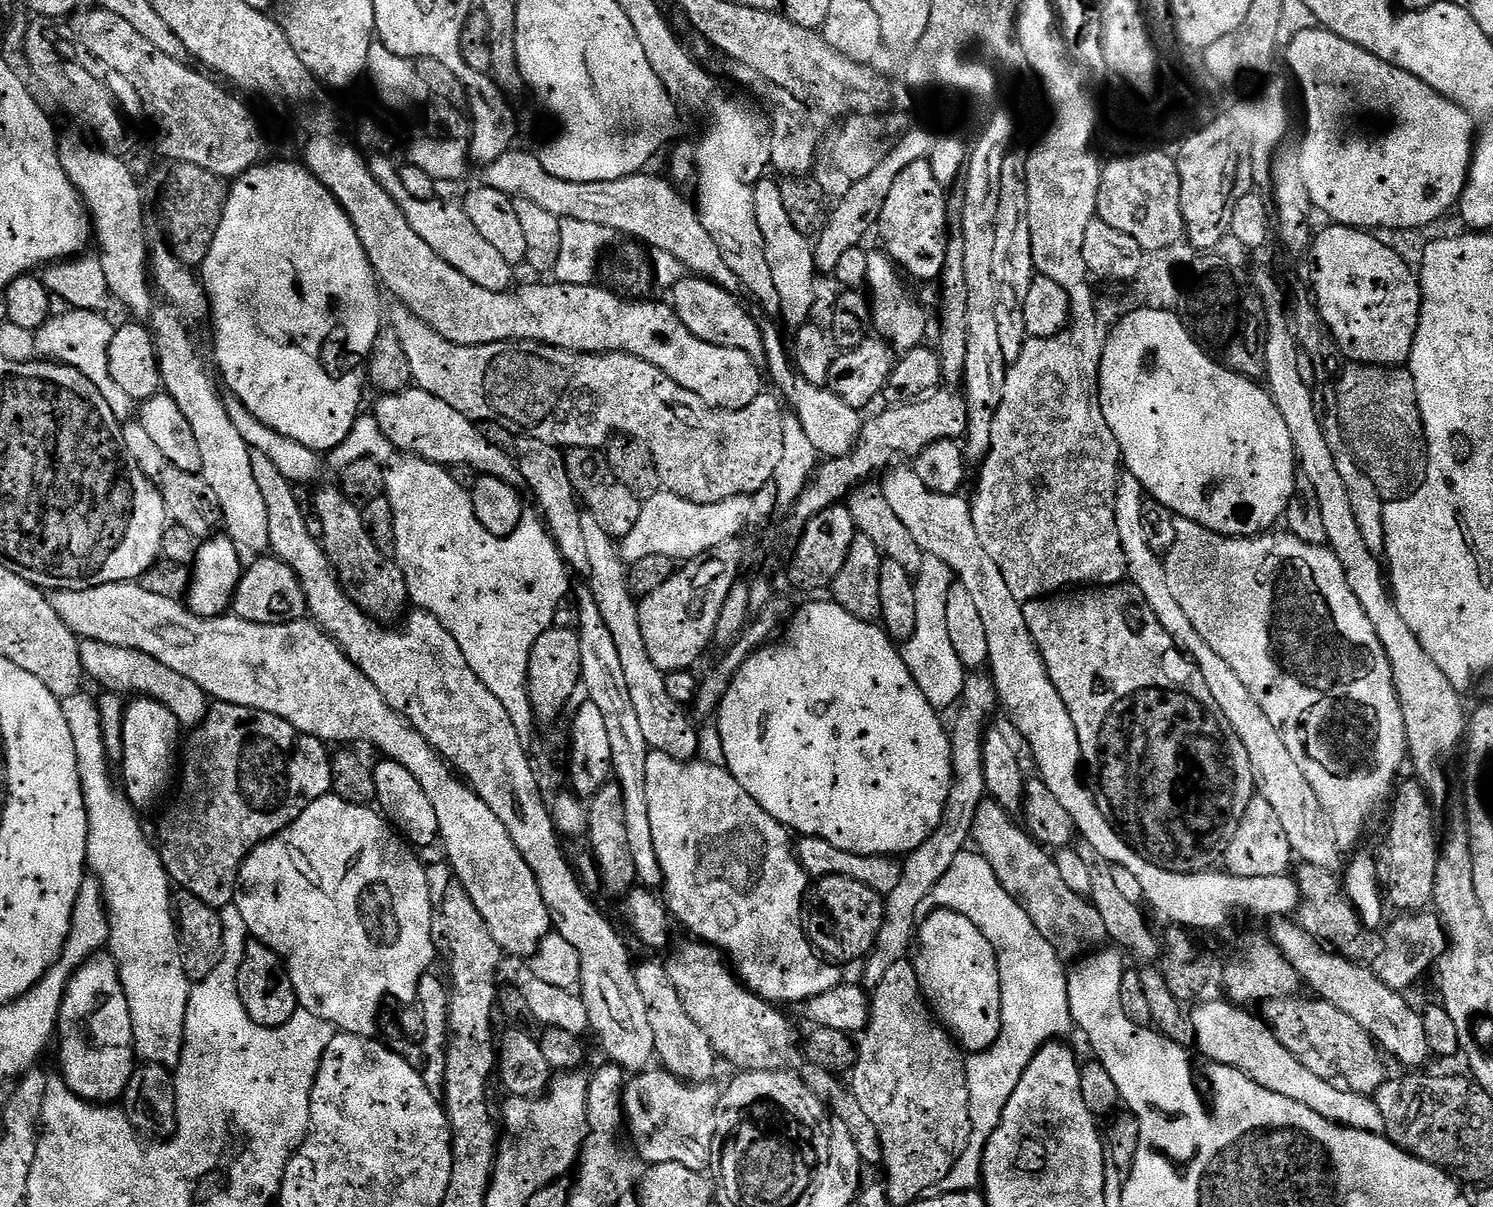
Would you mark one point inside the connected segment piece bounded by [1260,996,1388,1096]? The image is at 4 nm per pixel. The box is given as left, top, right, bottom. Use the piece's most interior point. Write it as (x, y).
(1328, 1042)

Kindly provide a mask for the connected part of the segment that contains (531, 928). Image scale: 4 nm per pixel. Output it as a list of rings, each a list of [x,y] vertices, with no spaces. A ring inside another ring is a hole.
[[[139,582],[107,584],[106,586],[94,586],[93,588],[58,588],[48,596],[48,601],[50,606],[54,608],[54,614],[58,614],[58,618],[62,618],[62,622],[66,622],[66,626],[70,626],[72,633],[80,640],[106,642],[110,646],[122,646],[126,650],[142,650],[142,654],[150,654],[150,658],[158,658],[158,662],[162,662],[162,666],[170,666],[170,670],[178,670],[178,674],[198,682],[198,686],[202,686],[204,693],[213,701],[221,700],[238,706],[250,706],[254,710],[266,710],[266,714],[274,714],[278,718],[290,722],[290,726],[294,726],[299,732],[310,734],[329,745],[336,744],[332,746],[348,746],[351,745],[348,744],[351,740],[361,740],[364,744],[373,744],[378,751],[384,752],[380,754],[383,754],[387,759],[406,766],[406,770],[410,770],[410,774],[414,774],[414,778],[418,778],[418,786],[422,786],[422,790],[426,790],[426,798],[434,806],[434,814],[438,818],[438,830],[440,831],[439,843],[444,844],[444,852],[448,855],[446,860],[454,873],[455,879],[466,890],[466,894],[470,894],[474,906],[478,906],[478,914],[482,914],[482,918],[486,918],[486,926],[490,926],[490,934],[494,934],[494,942],[498,942],[501,953],[508,955],[509,952],[512,956],[531,957],[532,953],[536,951],[536,947],[539,946],[540,939],[548,935],[552,923],[550,922],[550,914],[542,902],[542,892],[538,890],[534,870],[530,870],[530,866],[526,866],[526,858],[522,858],[522,854],[518,854],[518,846],[514,846],[510,834],[506,834],[506,828],[502,826],[502,822],[498,822],[494,810],[490,810],[490,806],[486,806],[486,802],[482,802],[482,798],[478,798],[475,790],[468,787],[467,783],[453,771],[448,761],[433,750],[430,742],[426,742],[426,738],[422,738],[422,734],[418,734],[418,730],[414,730],[412,725],[400,713],[394,711],[388,705],[386,698],[382,698],[382,694],[378,694],[378,686],[374,686],[374,682],[370,682],[370,678],[366,678],[366,674],[362,674],[362,670],[358,670],[358,666],[354,666],[354,662],[350,662],[348,655],[311,619],[305,618],[294,622],[282,622],[281,624],[259,624],[258,622],[246,622],[235,614],[201,618],[195,616],[180,600],[171,600],[170,598],[162,598],[158,594],[150,594],[150,590],[143,588]]]

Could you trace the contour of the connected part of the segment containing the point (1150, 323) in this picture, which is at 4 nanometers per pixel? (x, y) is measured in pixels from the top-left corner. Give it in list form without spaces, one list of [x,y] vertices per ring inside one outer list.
[[[1143,306],[1137,307],[1136,310],[1137,312],[1130,313],[1129,311],[1121,317],[1116,326],[1112,328],[1108,339],[1103,341],[1100,354],[1100,405],[1102,414],[1106,418],[1106,426],[1110,426],[1120,447],[1122,464],[1126,472],[1138,478],[1145,493],[1151,499],[1162,502],[1162,506],[1166,506],[1176,517],[1181,516],[1198,522],[1203,528],[1208,528],[1220,536],[1237,538],[1259,536],[1275,529],[1281,523],[1286,506],[1294,494],[1298,465],[1290,430],[1286,430],[1286,421],[1282,419],[1282,414],[1278,414],[1278,406],[1274,406],[1267,387],[1217,364],[1188,333],[1188,327],[1184,325],[1183,320],[1175,311],[1150,309]]]

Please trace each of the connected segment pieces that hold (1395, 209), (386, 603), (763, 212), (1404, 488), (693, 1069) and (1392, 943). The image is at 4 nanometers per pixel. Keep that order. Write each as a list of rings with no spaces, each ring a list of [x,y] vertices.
[[[1316,27],[1314,30],[1306,30],[1303,34],[1298,34],[1298,38],[1294,38],[1294,42],[1290,42],[1286,46],[1288,52],[1288,68],[1296,75],[1296,80],[1300,83],[1300,88],[1304,91],[1304,108],[1308,111],[1308,133],[1304,136],[1304,141],[1299,141],[1300,149],[1300,165],[1302,166],[1302,178],[1306,182],[1306,190],[1310,190],[1310,198],[1312,199],[1313,209],[1317,213],[1325,212],[1329,216],[1331,223],[1336,226],[1346,228],[1363,228],[1365,230],[1380,230],[1376,228],[1424,228],[1427,224],[1432,224],[1435,220],[1440,220],[1448,211],[1455,209],[1460,203],[1460,196],[1464,193],[1464,183],[1468,181],[1468,168],[1472,164],[1472,149],[1474,147],[1474,121],[1468,115],[1466,110],[1462,110],[1454,102],[1450,102],[1442,94],[1438,94],[1430,86],[1426,86],[1426,82],[1422,82],[1418,78],[1414,78],[1414,74],[1410,74],[1406,70],[1396,68],[1393,64],[1382,62],[1374,54],[1370,54],[1366,50],[1362,50],[1358,46],[1354,46],[1350,42],[1346,42],[1346,38],[1338,38],[1338,34],[1328,31],[1326,28]]]
[[[335,485],[326,486],[315,491],[313,515],[317,516],[322,524],[321,548],[328,556],[328,560],[331,561],[336,579],[339,580],[340,586],[347,596],[359,606],[362,612],[371,616],[374,620],[381,622],[399,621],[405,615],[410,604],[406,590],[406,578],[402,574],[402,570],[396,565],[395,559],[391,555],[380,552],[374,546],[374,542],[365,528],[363,513],[359,505],[350,502],[342,494],[339,487]]]
[[[765,178],[753,187],[754,214],[758,214],[758,230],[762,230],[762,242],[766,242],[766,262],[770,266],[770,275],[774,277],[774,287],[778,289],[780,303],[779,319],[785,320],[792,330],[809,323],[812,307],[816,304],[816,278],[813,241],[794,230],[790,214],[786,214],[786,205],[782,202],[779,183]]]
[[[1352,362],[1347,367],[1340,381],[1334,385],[1336,414],[1340,418],[1347,447],[1370,482],[1374,482],[1384,501],[1405,500],[1422,487],[1428,473],[1428,444],[1424,441],[1424,423],[1418,410],[1418,390],[1414,386],[1414,378],[1404,366]]]
[[[648,960],[645,964],[637,963],[635,969],[638,994],[642,994],[642,1002],[646,1002],[650,1030],[654,1030],[656,1056],[664,1071],[690,1084],[711,1081],[712,1075],[716,1072],[718,1057],[710,1046],[706,1034],[702,1034],[702,1029],[690,1019],[690,1014],[686,1014],[682,998],[678,998],[678,990],[674,990],[674,982],[670,982],[667,967],[663,963],[655,964],[654,961]]]
[[[1425,910],[1415,914],[1400,914],[1392,925],[1387,925],[1388,933],[1384,936],[1384,949],[1370,964],[1372,972],[1379,980],[1386,982],[1395,992],[1404,994],[1411,984],[1416,984],[1428,971],[1437,967],[1438,961],[1448,948],[1448,935],[1440,925],[1440,917]]]

